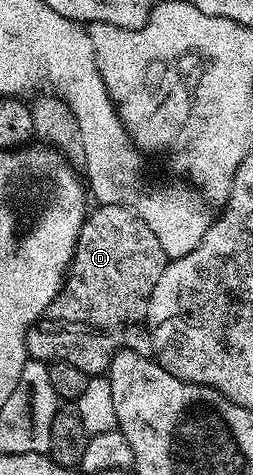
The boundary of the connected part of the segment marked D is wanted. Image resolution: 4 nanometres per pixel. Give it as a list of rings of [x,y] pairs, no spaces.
[[[122,205],[93,206],[78,233],[76,252],[64,286],[54,297],[43,315],[36,320],[28,331],[26,345],[29,356],[42,363],[69,363],[82,369],[89,377],[100,377],[107,372],[112,359],[125,346],[128,334],[135,323],[143,324],[148,313],[148,298],[162,277],[162,269],[169,261],[168,254],[162,249],[158,237],[136,216],[136,212]]]

